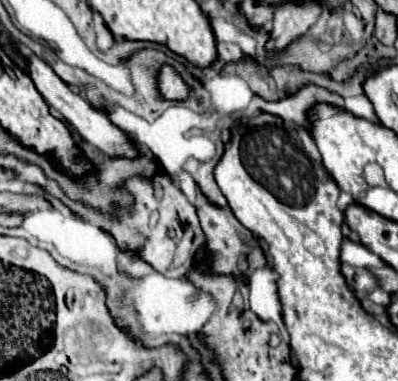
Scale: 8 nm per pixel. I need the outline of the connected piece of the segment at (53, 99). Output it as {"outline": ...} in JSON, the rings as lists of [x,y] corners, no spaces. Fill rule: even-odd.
{"outline":[[[26,53],[26,61],[30,61],[30,77],[36,85],[36,89],[40,91],[40,95],[46,99],[46,103],[50,107],[54,107],[78,133],[84,141],[88,141],[90,145],[98,147],[102,153],[106,155],[126,155],[126,157],[134,157],[136,155],[136,149],[134,145],[128,141],[126,133],[122,133],[114,123],[110,123],[110,119],[100,111],[96,109],[94,105],[90,105],[86,99],[82,99],[80,95],[72,93],[68,89],[68,85],[52,71],[52,67],[48,63],[44,63],[40,57],[36,57],[34,53]]]}

